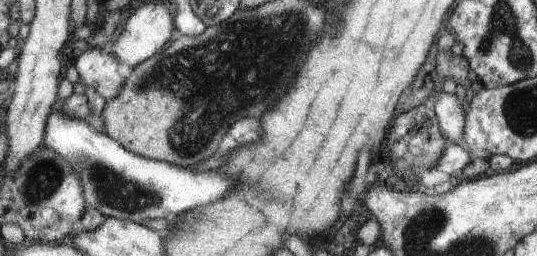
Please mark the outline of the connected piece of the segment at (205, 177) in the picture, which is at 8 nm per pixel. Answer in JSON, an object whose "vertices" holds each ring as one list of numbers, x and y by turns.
{"vertices":[[58,98,56,100,46,124,43,146,63,157,76,172,81,174,88,207,96,207,105,218,110,217,136,223,144,221,144,219,171,218,196,206,212,203,212,201,220,199,228,191,228,187,232,189,234,177,228,177,228,174,222,170,199,171,196,170,197,167,191,166,181,168,176,164,151,160,128,151,106,132,99,132,88,120,67,114,65,112,66,103,66,99]]}

